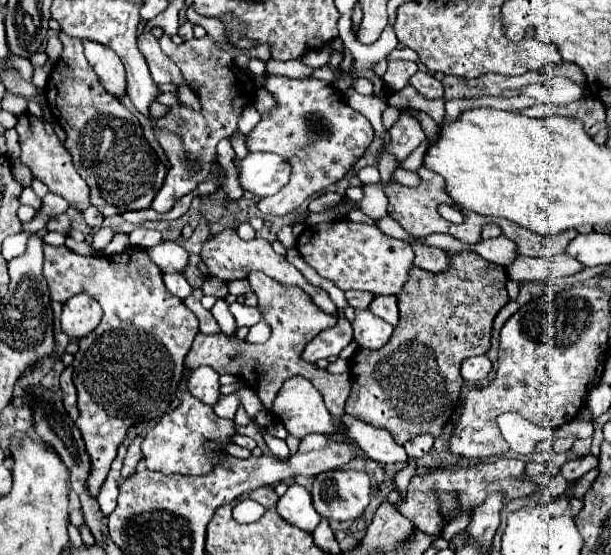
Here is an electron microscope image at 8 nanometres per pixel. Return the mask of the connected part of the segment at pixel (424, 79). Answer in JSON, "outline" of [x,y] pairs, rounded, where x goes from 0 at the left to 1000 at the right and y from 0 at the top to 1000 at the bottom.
{"outline":[[[681,130],[674,141],[671,141],[671,155],[681,159],[684,169],[697,173],[697,177],[723,177],[727,169],[727,159],[720,151],[720,144],[714,144],[704,130]]]}

